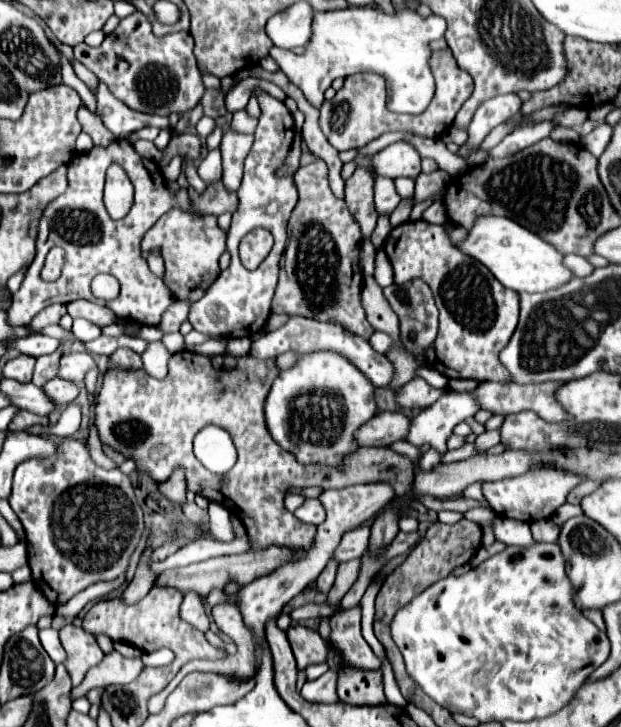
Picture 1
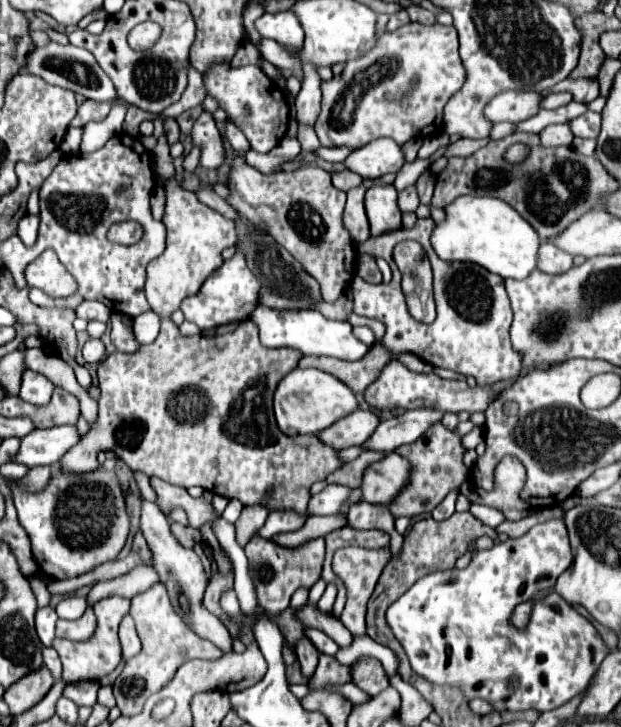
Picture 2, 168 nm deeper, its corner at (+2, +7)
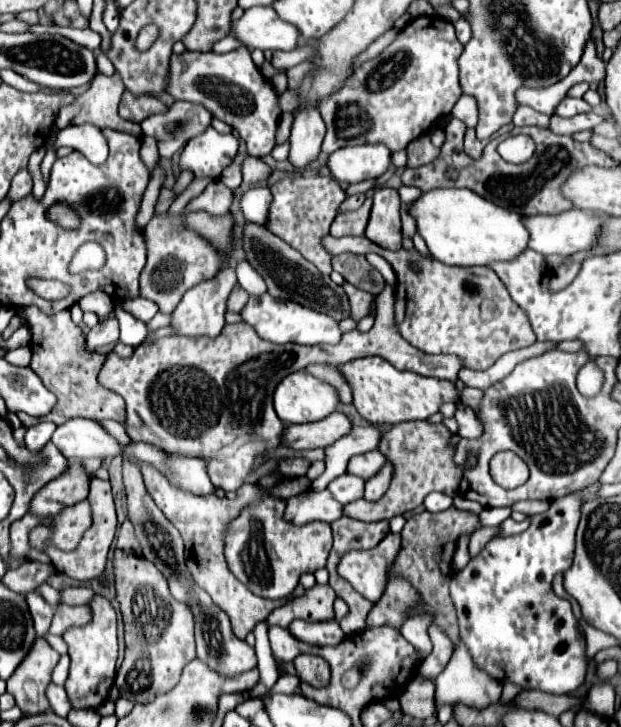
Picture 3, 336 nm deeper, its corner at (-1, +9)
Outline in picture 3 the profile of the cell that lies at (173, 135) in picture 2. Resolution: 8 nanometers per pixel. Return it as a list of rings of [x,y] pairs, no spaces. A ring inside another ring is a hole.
[[[125,91],[123,93],[123,99],[121,99],[121,109],[119,109],[119,115],[127,121],[135,123],[141,123],[143,119],[147,119],[149,115],[153,113],[161,113],[165,111],[167,107],[151,97],[151,95],[133,95],[131,91]]]

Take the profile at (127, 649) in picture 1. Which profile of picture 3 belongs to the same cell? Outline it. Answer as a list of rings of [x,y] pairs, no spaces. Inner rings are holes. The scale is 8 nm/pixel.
[[[123,521],[121,527],[119,527],[119,533],[117,533],[117,547],[123,547],[125,551],[131,551],[131,553],[141,553],[141,547],[135,539],[135,533],[133,533],[133,525],[131,521]]]

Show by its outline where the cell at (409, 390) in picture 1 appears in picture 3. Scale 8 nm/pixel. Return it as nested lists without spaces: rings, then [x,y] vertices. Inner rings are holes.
[[[381,357],[353,359],[337,367],[353,391],[353,405],[359,415],[373,425],[397,425],[413,419],[427,419],[439,411],[441,403],[455,403],[459,391],[455,383],[435,377],[421,377],[411,371],[399,371]]]

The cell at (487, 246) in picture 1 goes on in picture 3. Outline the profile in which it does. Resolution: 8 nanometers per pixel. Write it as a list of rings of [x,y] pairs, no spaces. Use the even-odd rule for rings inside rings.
[[[437,189],[421,193],[421,197],[409,205],[409,215],[415,217],[417,233],[425,239],[431,255],[445,265],[471,267],[471,265],[489,265],[491,261],[511,261],[521,251],[527,249],[529,231],[521,223],[521,215],[491,203],[469,189]]]

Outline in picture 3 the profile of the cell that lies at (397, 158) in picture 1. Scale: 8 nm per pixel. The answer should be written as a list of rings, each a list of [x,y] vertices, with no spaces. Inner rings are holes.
[[[357,145],[331,153],[327,167],[339,183],[359,183],[383,175],[389,163],[391,151],[385,145]]]

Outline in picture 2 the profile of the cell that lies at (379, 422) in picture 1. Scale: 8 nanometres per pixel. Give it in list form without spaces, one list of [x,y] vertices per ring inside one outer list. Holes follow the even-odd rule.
[[[356,411],[342,417],[336,425],[328,427],[318,437],[334,449],[348,449],[366,443],[378,425],[380,419],[372,411]]]

